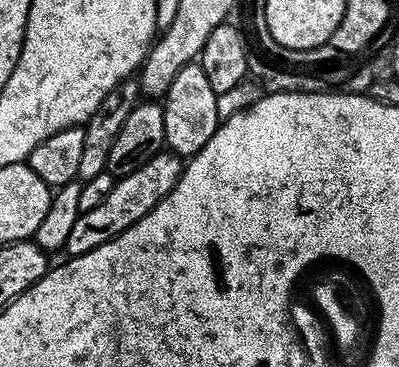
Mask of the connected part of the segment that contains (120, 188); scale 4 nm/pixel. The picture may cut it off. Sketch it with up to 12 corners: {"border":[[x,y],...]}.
{"border":[[157,152],[82,212],[65,255],[83,256],[140,222],[176,186],[183,157]]}

